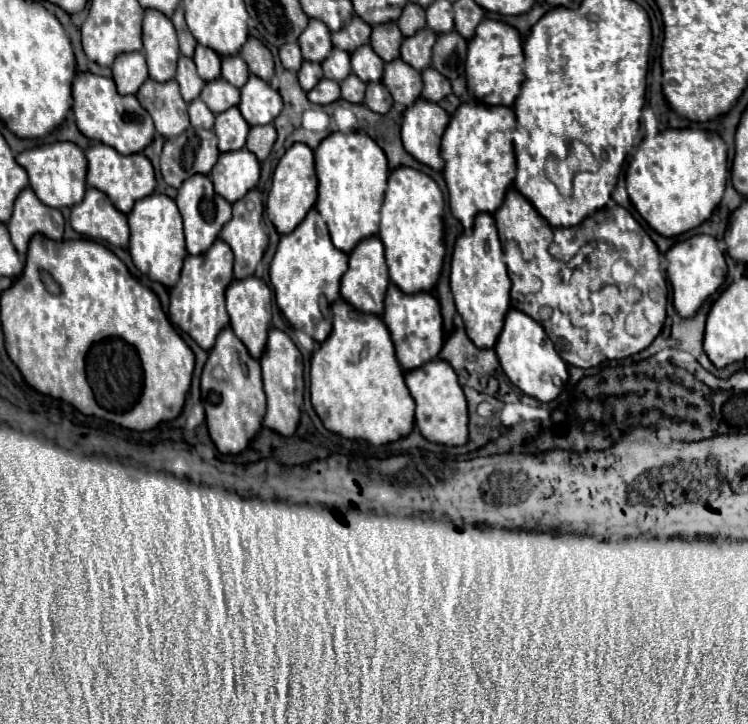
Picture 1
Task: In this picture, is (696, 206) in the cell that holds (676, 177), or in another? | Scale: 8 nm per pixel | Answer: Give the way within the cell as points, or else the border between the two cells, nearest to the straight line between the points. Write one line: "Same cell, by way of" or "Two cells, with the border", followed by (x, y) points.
Same cell, by way of (683, 194)

